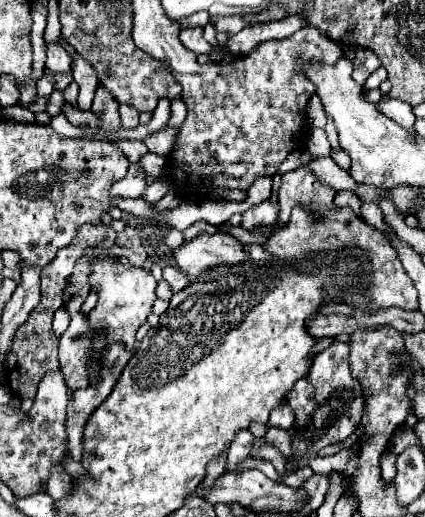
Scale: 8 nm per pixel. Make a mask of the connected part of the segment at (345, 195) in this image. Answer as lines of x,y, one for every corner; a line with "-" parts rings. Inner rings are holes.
339,191
339,193
335,195
335,205
337,205
337,207
349,207
349,209
353,209
353,213
355,213
357,217
361,217
361,201
359,201
359,197
357,197
355,193
351,193
351,191

